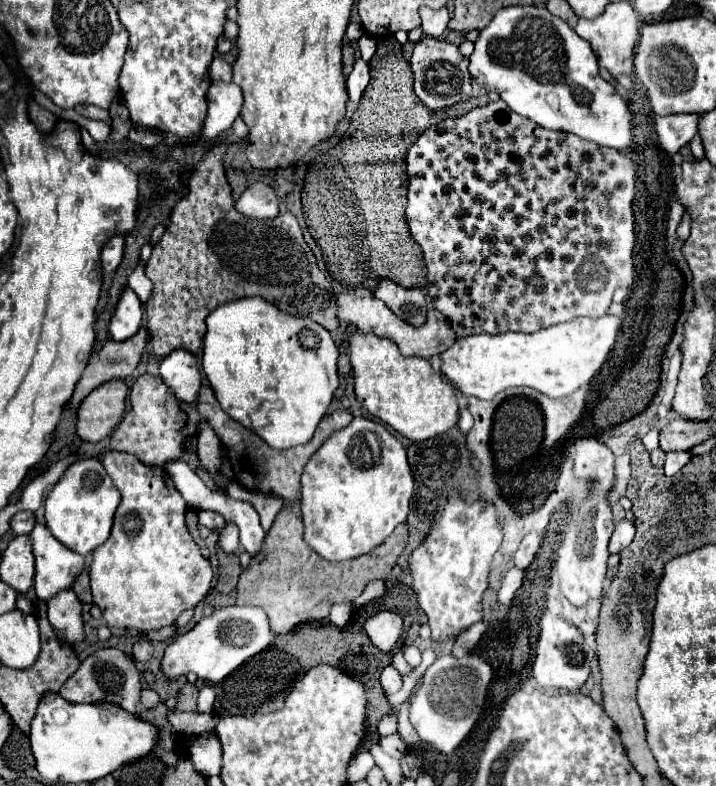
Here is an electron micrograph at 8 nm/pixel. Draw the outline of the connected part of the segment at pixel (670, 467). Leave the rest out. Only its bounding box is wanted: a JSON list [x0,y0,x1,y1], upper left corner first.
[664,453,690,475]

